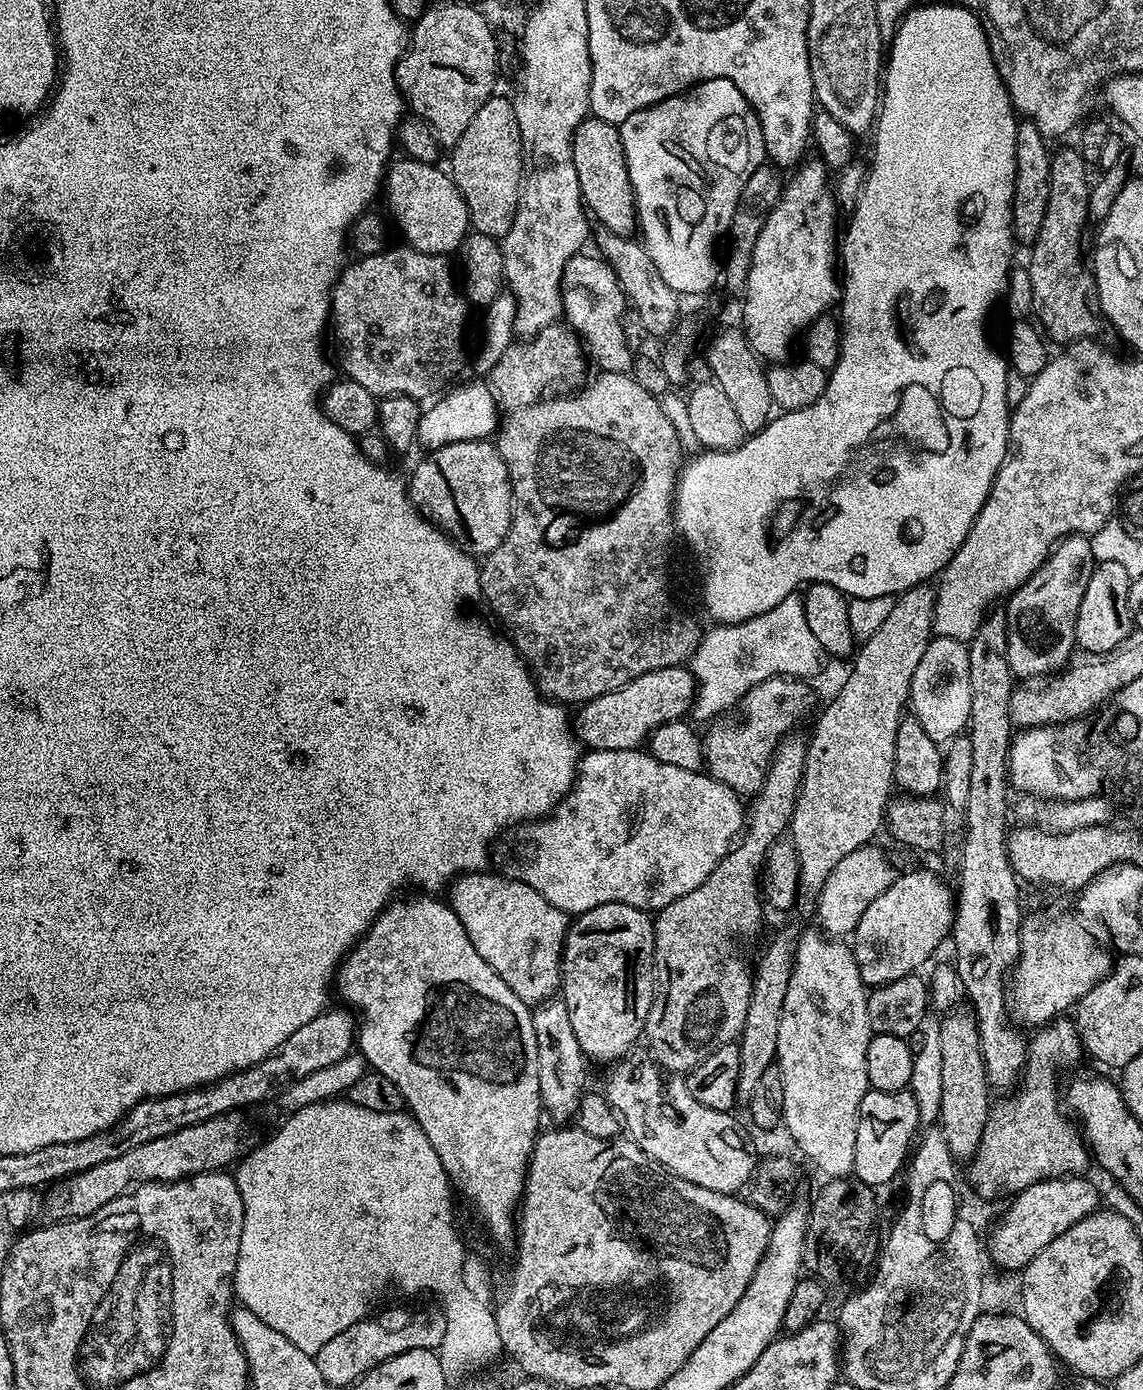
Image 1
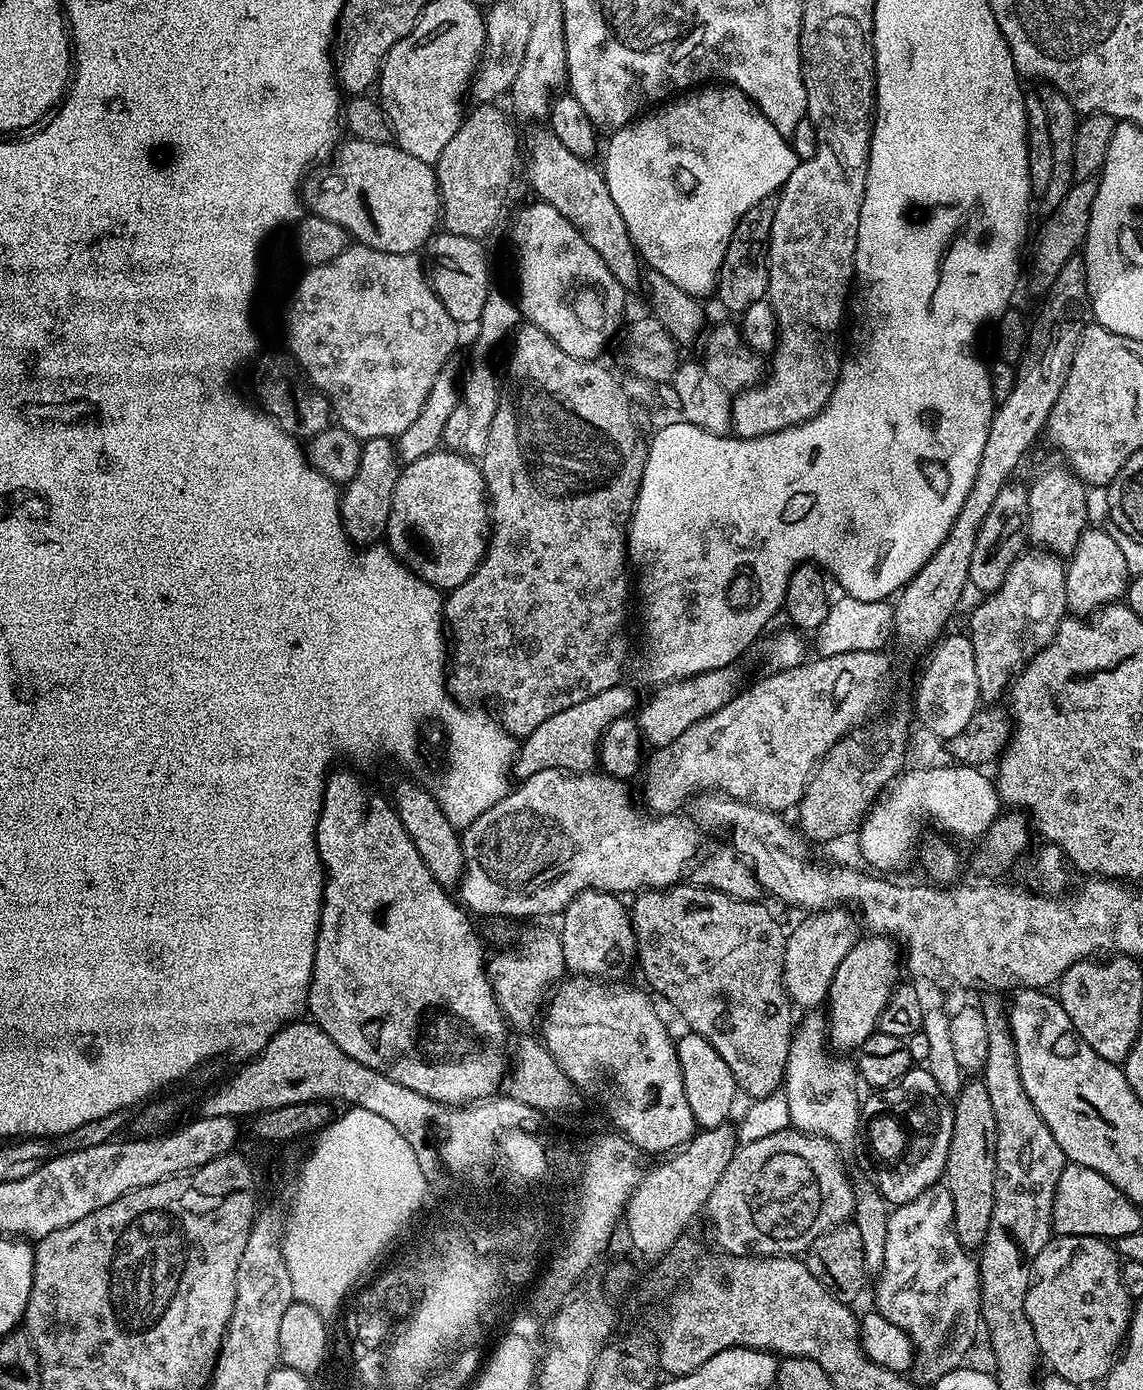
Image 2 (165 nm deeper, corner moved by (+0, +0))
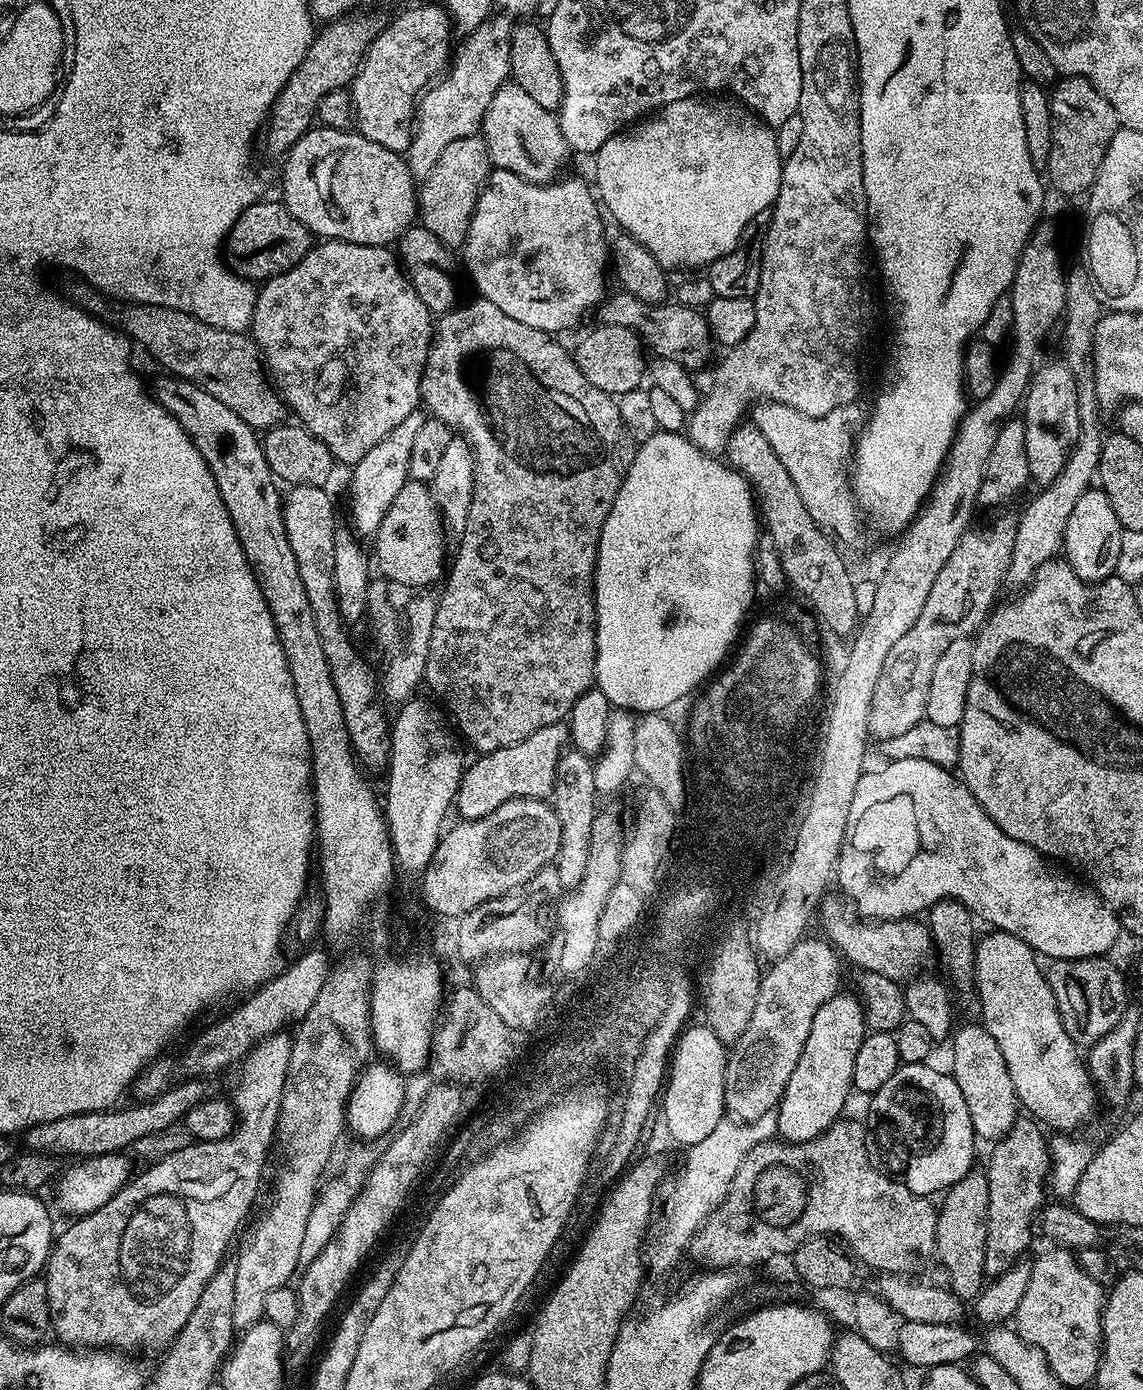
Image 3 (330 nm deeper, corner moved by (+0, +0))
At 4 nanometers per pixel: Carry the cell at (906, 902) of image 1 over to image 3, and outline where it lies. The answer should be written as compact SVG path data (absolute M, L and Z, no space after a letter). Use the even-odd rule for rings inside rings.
M837 991L836 995L820 1007L818 1014L814 1014L814 1022L810 1022L810 1038L806 1038L802 1058L798 1058L798 1066L794 1066L794 1074L790 1074L790 1082L775 1109L776 1131L787 1143L800 1144L827 1132L841 1119L843 1103L846 1102L848 1092L853 1090L854 1058L858 1058L858 1046L862 1046L864 1041L866 1025L864 1005L861 1004L859 995L844 991Z

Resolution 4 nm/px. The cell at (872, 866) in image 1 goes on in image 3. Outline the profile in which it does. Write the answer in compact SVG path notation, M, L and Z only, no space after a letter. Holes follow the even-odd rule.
M827 939L799 940L782 959L775 961L772 968L760 978L758 1002L754 1006L754 1014L746 1026L746 1030L731 1045L728 1052L728 1065L724 1079L724 1106L737 1121L751 1122L762 1118L762 1114L779 1105L782 1094L790 1082L790 1074L794 1074L794 1066L798 1066L798 1058L802 1058L802 1050L806 1046L806 1038L810 1038L810 1022L814 1022L814 1014L830 997L836 995L840 984L841 957L836 948Z

